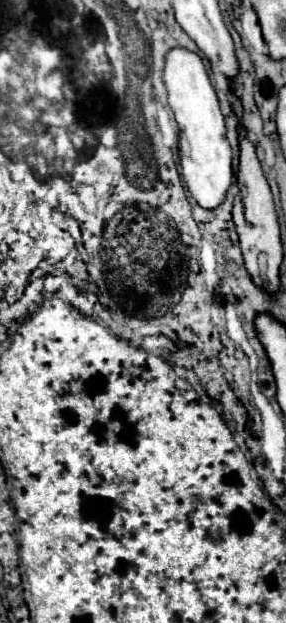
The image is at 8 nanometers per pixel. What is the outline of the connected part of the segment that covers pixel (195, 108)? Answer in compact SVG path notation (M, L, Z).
M173 47L165 55L163 81L169 93L169 107L175 113L179 125L179 155L181 155L181 177L185 179L191 195L205 209L215 209L223 203L225 193L231 185L231 147L225 137L223 113L211 79L205 71L201 57L185 47Z

